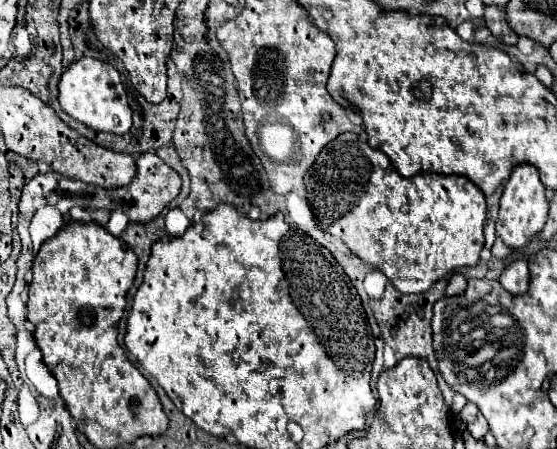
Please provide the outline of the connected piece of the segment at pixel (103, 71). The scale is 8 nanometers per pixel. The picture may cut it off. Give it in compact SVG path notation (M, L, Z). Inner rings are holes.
M95 58L75 60L65 68L59 78L59 104L61 108L81 124L111 134L125 134L131 128L131 108L127 104L127 94L121 84L119 72L109 64Z

